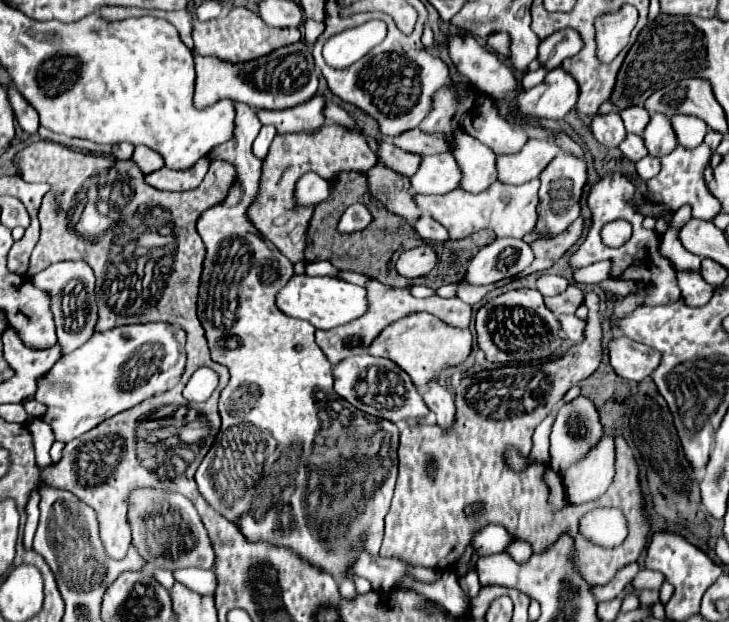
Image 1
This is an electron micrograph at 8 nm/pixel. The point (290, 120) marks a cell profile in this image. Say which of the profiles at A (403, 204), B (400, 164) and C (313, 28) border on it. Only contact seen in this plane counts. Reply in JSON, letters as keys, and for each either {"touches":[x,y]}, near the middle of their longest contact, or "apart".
{"A":"apart","B":"apart","C":"apart"}

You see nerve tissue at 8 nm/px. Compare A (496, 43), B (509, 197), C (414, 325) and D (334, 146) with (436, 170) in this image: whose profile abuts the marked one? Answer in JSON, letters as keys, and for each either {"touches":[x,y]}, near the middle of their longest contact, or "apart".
{"A":"apart","B":{"touches":[435,193]},"C":"apart","D":"apart"}

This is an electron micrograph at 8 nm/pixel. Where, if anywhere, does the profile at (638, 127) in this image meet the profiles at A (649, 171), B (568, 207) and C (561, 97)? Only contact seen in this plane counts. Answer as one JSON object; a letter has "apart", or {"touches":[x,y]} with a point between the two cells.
{"A":"apart","B":"apart","C":"apart"}

